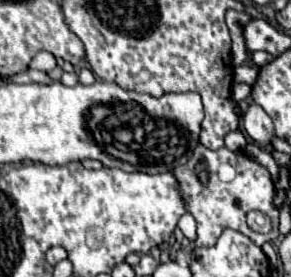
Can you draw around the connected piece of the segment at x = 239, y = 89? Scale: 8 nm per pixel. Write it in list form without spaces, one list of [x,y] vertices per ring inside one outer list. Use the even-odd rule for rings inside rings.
[[[233,83],[233,87],[231,87],[231,97],[233,97],[235,103],[245,101],[249,95],[251,95],[251,87],[249,87],[249,85],[245,85],[245,83]]]

